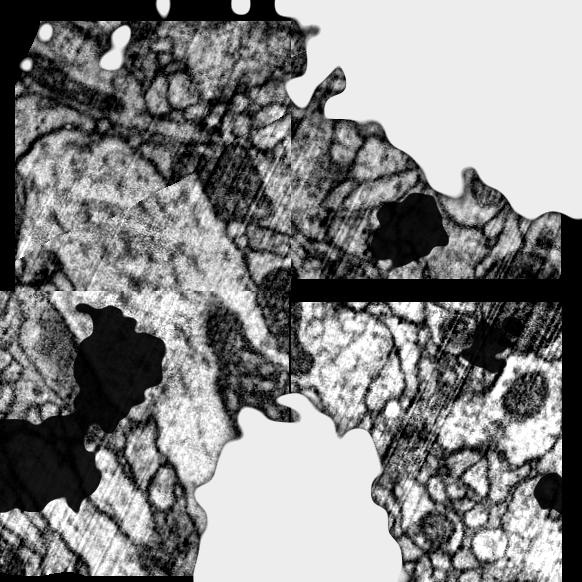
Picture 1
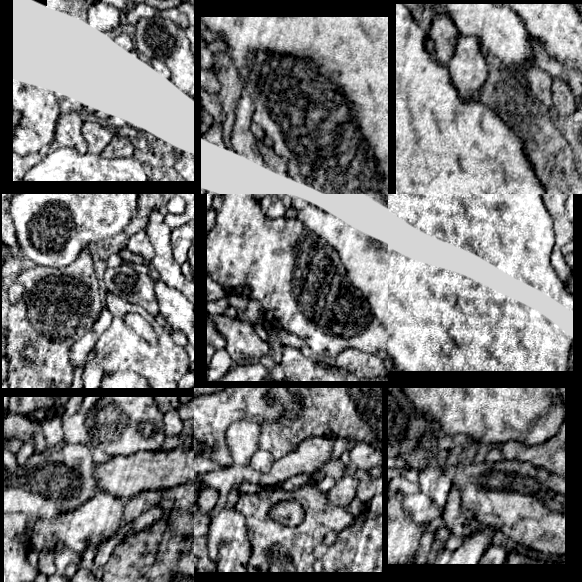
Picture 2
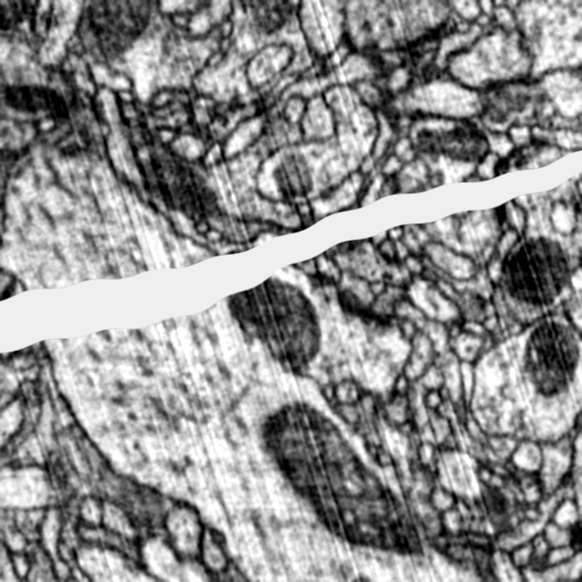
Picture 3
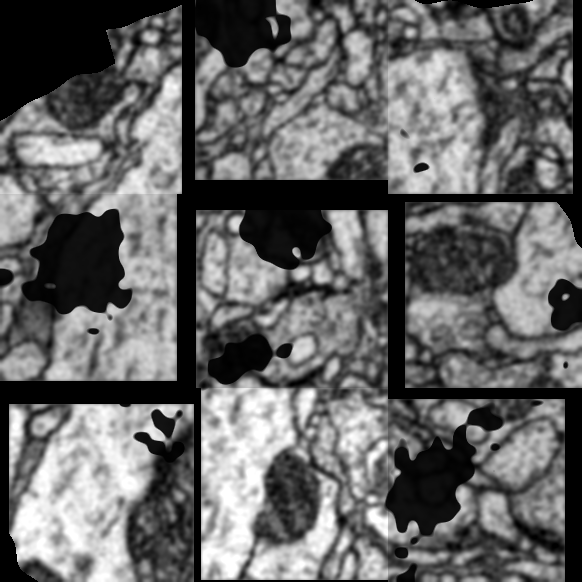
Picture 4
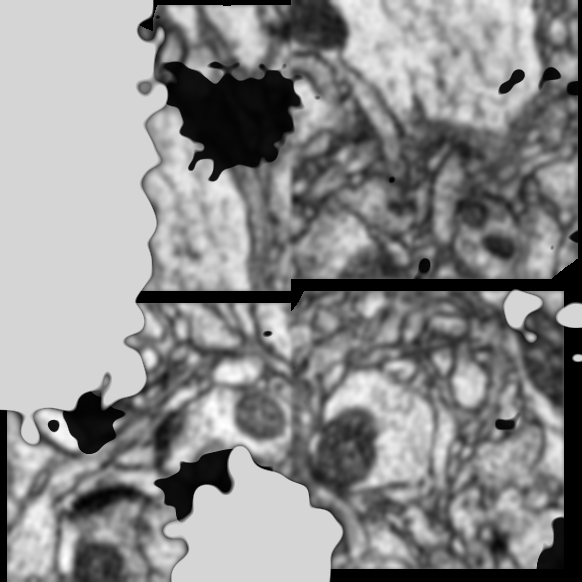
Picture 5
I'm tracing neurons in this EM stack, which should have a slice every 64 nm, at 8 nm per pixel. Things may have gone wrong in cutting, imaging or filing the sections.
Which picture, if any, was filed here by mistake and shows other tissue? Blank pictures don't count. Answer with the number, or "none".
none

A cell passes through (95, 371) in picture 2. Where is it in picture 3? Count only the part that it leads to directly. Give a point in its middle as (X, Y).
(487, 170)

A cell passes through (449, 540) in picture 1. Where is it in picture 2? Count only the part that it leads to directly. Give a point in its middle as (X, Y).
(161, 38)

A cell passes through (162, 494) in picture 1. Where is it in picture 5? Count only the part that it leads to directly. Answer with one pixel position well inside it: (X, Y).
(172, 45)

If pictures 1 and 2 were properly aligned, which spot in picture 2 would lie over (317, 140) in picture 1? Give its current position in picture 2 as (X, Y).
(272, 430)

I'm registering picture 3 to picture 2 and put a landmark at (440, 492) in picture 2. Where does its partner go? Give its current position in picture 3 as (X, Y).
(99, 91)

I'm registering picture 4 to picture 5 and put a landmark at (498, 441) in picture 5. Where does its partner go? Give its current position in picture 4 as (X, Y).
(243, 75)

